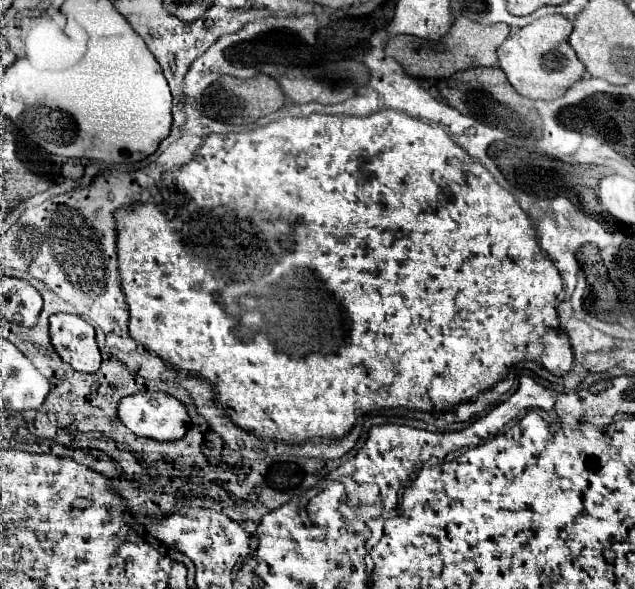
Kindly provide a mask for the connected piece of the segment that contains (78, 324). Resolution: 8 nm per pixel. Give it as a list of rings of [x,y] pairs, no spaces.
[[[55,314],[49,322],[49,338],[59,358],[77,372],[97,372],[101,366],[101,352],[95,342],[93,326],[73,314]]]

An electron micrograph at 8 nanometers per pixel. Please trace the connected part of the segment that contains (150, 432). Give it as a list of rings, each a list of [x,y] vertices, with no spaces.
[[[139,392],[139,394],[127,396],[119,402],[117,414],[119,414],[119,420],[133,434],[143,436],[143,438],[153,438],[153,440],[159,440],[159,442],[171,442],[171,440],[183,438],[185,432],[187,432],[187,426],[189,426],[185,406],[177,398],[163,394],[163,392]]]

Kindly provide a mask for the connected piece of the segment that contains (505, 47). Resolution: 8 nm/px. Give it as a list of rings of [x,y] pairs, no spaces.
[[[547,14],[525,28],[513,30],[511,36],[497,48],[499,68],[505,70],[511,86],[533,100],[553,100],[567,92],[567,88],[585,74],[583,62],[569,46],[573,22],[561,14]]]

